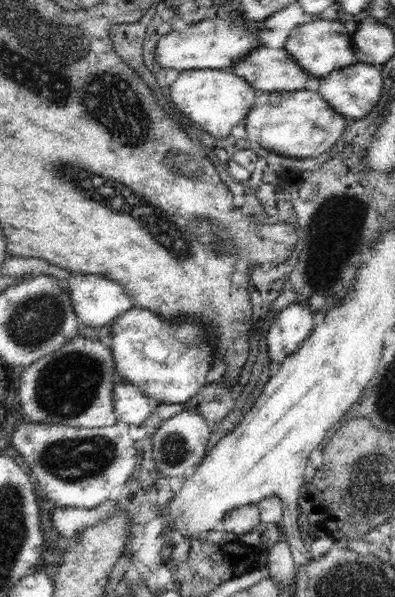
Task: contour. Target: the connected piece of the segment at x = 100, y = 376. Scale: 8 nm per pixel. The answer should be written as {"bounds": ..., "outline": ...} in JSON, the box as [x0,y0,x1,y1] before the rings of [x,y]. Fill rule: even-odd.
{"bounds":[21,336,119,429],"outline":[[[74,336],[60,349],[42,356],[21,370],[21,374],[21,407],[33,423],[89,429],[114,426],[118,422],[114,412],[113,392],[119,376],[112,349],[103,340]]]}

